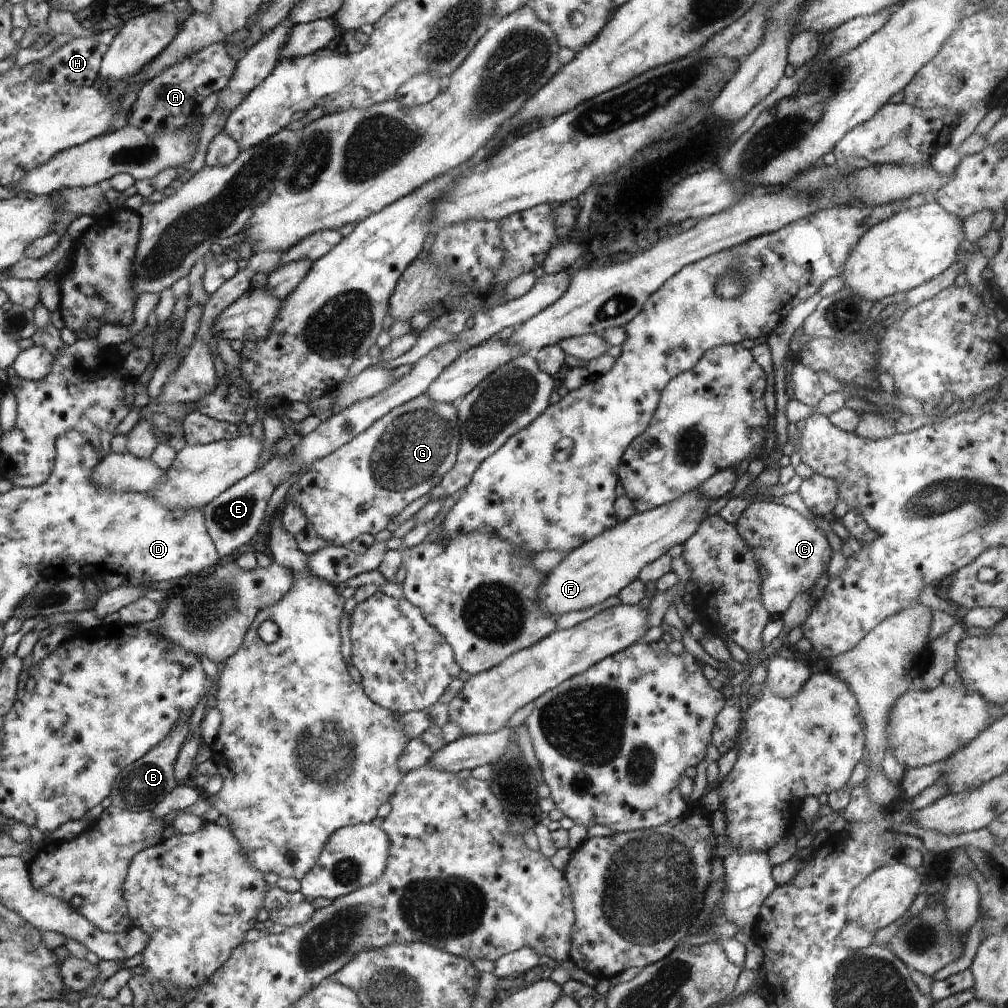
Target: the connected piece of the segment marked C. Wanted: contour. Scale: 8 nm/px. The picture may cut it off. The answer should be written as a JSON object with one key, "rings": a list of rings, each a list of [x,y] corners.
{"rings":[[[760,499],[746,507],[742,516],[737,520],[735,527],[738,534],[744,538],[744,542],[750,546],[756,557],[756,562],[763,579],[762,602],[768,614],[770,614],[770,621],[782,619],[782,615],[788,610],[792,600],[798,594],[809,594],[812,588],[816,586],[818,578],[824,572],[827,572],[830,554],[832,554],[828,538],[826,538],[825,533],[821,529],[815,527],[812,518],[806,518],[806,516],[798,513],[797,510],[781,503]]]}

